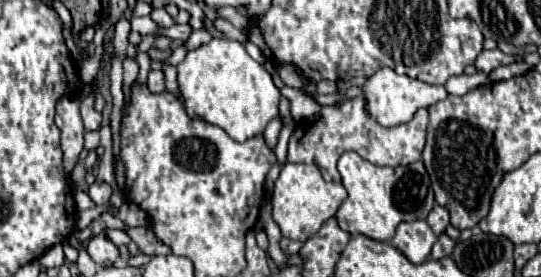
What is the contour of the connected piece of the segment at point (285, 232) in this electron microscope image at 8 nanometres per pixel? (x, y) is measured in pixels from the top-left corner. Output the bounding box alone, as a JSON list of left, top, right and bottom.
[273,164,347,240]

